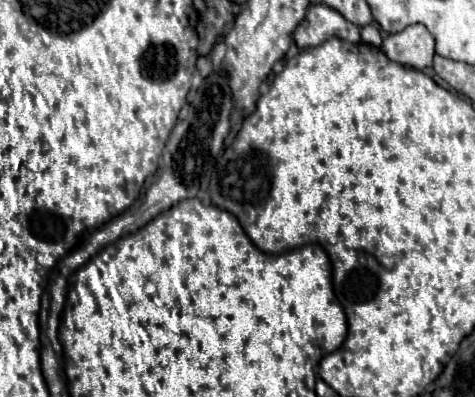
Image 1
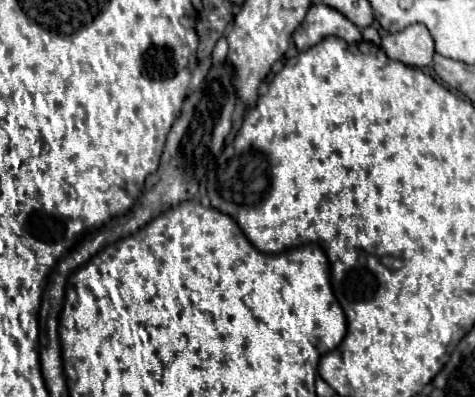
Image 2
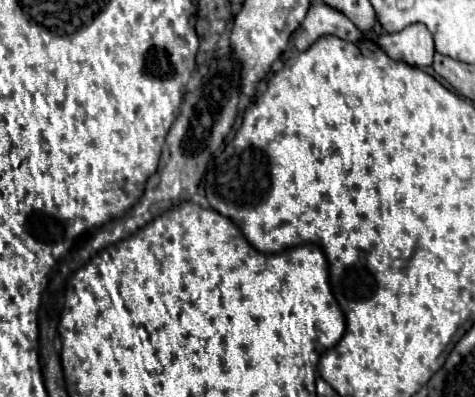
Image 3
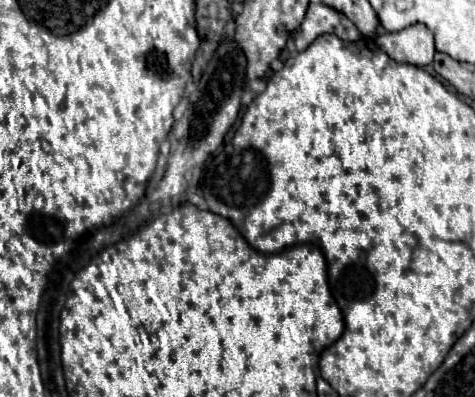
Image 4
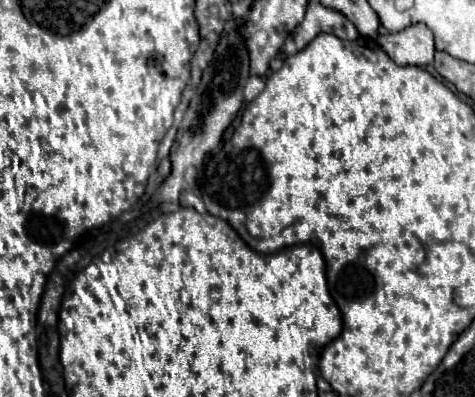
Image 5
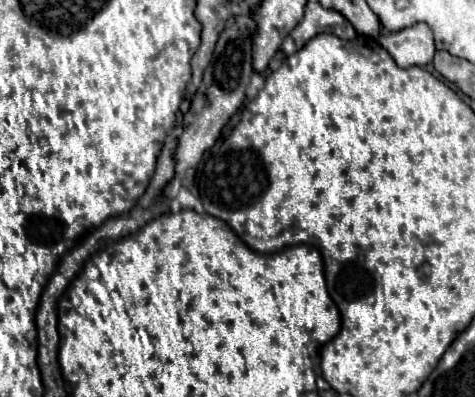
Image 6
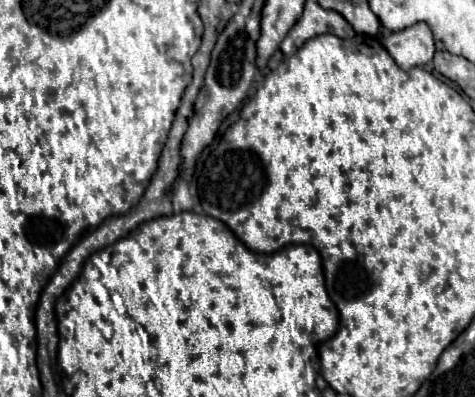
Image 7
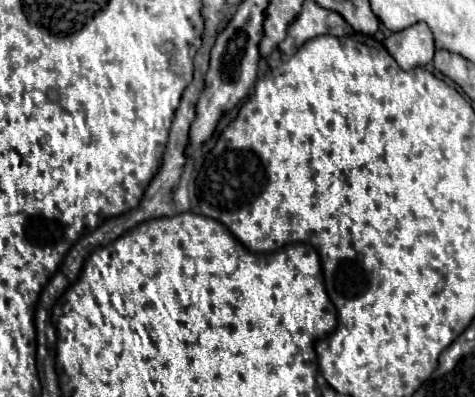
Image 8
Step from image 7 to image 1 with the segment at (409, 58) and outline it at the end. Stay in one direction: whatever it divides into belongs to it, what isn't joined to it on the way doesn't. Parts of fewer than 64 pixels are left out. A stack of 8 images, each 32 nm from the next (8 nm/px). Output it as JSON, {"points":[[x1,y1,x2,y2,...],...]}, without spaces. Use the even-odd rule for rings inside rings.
{"points":[[414,24,398,34,386,36,382,42,382,52,392,62,422,70,426,66,432,66,434,36,424,24]]}

